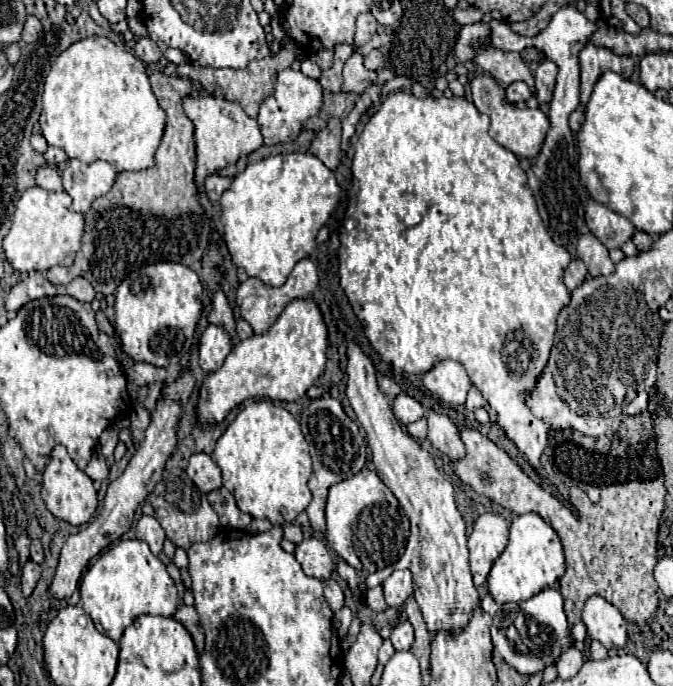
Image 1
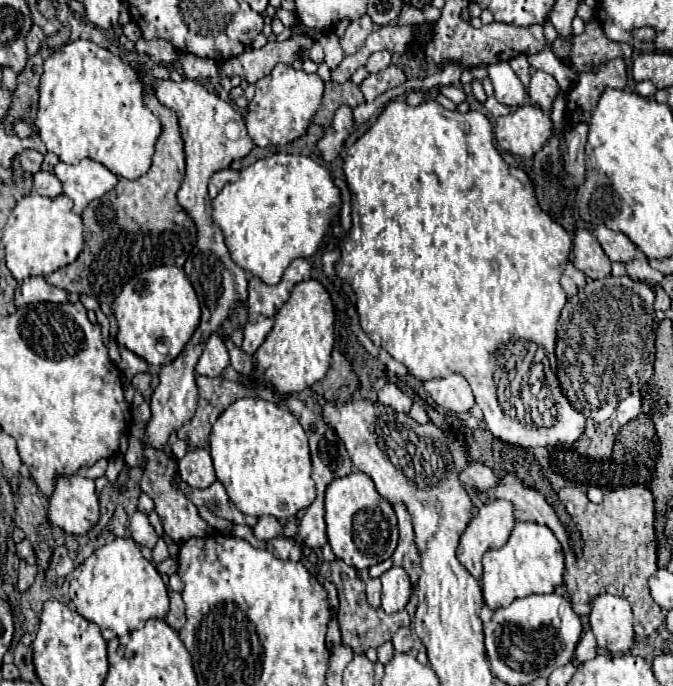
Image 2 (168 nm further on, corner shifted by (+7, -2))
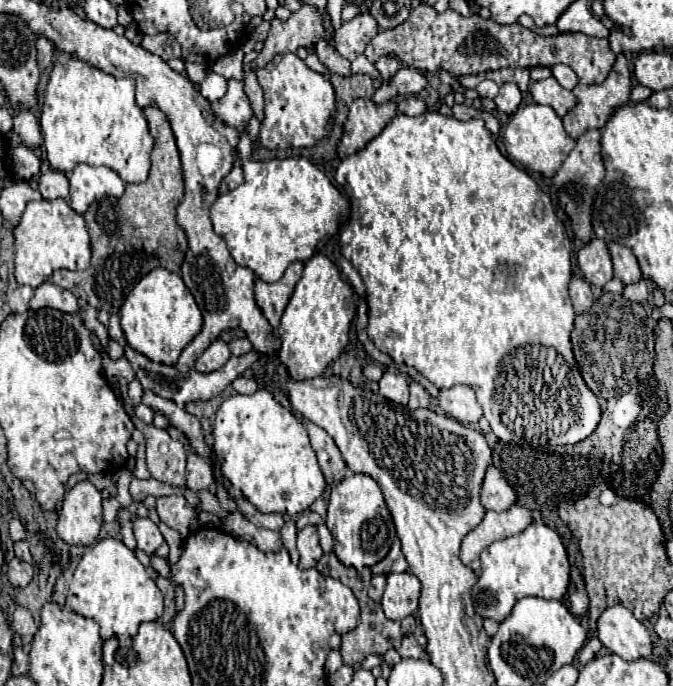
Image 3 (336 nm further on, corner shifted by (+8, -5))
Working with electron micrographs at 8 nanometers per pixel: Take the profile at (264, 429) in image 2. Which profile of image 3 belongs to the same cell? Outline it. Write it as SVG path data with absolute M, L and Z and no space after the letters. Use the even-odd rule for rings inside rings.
M259 388L251 396L233 394L227 398L217 410L213 436L213 450L223 476L261 512L297 516L305 512L327 486L303 422L281 406L267 388Z

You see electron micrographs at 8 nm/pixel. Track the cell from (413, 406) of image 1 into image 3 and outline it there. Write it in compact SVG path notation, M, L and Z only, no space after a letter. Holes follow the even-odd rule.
M385 372L379 380L379 394L391 402L407 406L409 400L409 378L401 372Z

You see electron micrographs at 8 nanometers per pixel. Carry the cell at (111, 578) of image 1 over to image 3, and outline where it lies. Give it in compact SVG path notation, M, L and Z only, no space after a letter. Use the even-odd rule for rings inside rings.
M105 538L91 546L73 576L73 582L67 592L67 606L85 616L93 618L101 626L101 638L133 638L141 622L159 620L163 614L163 594L155 586L151 574L135 558L121 540Z

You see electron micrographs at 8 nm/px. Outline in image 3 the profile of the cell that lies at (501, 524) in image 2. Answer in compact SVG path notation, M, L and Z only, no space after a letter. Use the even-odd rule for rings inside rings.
M519 504L511 506L505 512L487 510L483 522L463 538L461 552L459 552L461 562L469 566L471 570L475 570L475 574L479 576L481 574L481 562L479 562L481 550L485 550L495 540L521 534L529 524L531 524L531 512Z

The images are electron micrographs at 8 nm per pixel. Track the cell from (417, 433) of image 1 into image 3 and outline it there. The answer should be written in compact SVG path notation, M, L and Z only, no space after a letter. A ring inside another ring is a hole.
M411 382L411 398L409 398L409 410L427 408L429 406L429 392L419 384Z

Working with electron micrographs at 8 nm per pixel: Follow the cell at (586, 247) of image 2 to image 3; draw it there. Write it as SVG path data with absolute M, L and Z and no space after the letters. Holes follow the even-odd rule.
M593 238L579 252L579 270L585 280L593 286L603 288L613 278L613 264L609 256L609 248L603 240Z

